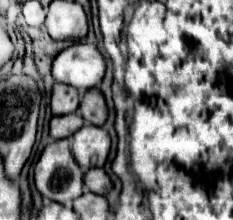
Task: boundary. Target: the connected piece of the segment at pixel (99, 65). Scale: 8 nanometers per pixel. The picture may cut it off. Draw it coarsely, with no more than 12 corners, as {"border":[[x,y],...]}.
{"border":[[74,44],[52,62],[56,82],[96,88],[106,62],[96,46]]}

